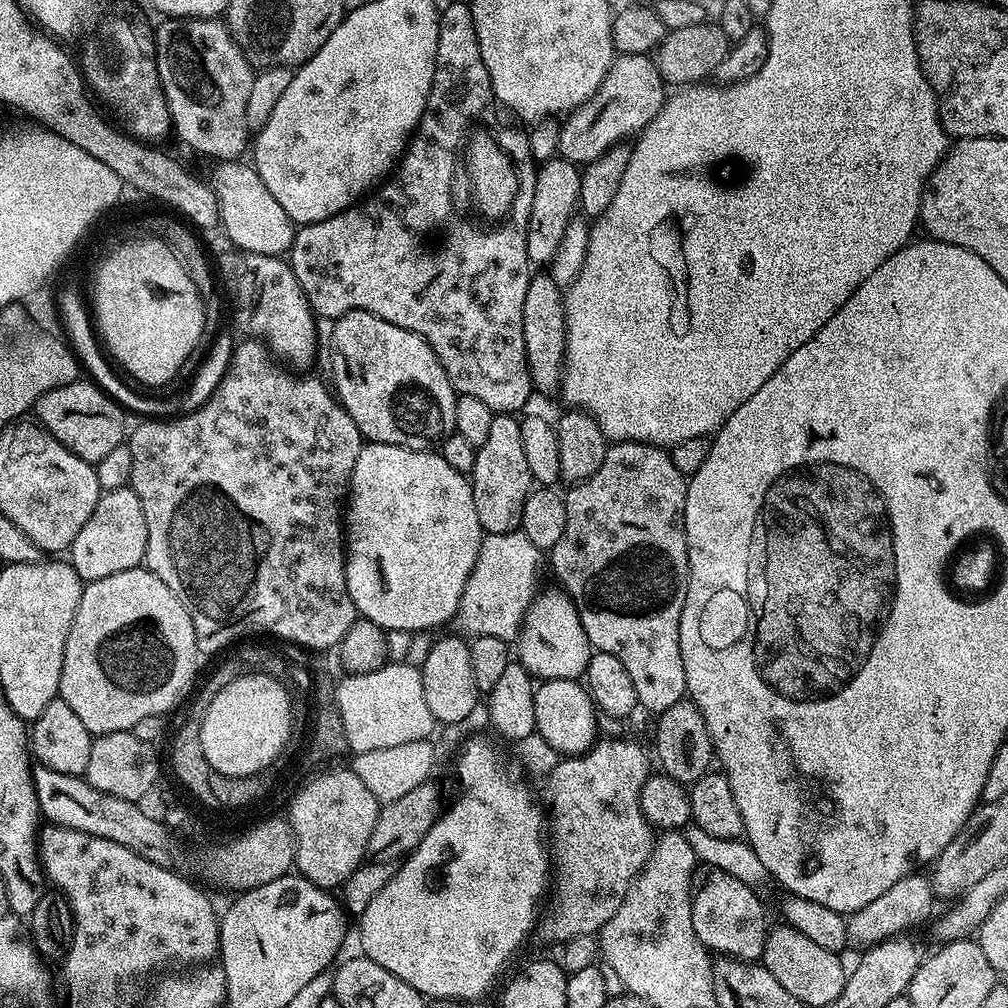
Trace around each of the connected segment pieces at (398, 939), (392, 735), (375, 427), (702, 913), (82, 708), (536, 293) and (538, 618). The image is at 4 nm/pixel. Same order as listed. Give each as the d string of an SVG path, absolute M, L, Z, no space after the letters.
M472 740L463 745L464 753L456 760L456 784L460 787L461 796L452 805L441 811L440 817L434 822L434 826L422 838L422 842L413 852L408 853L406 859L397 867L396 873L374 898L366 906L364 913L358 916L360 922L360 948L363 955L368 956L378 966L390 970L406 986L414 986L429 1001L439 1002L442 1000L480 1000L496 984L496 979L504 972L504 967L512 960L512 955L524 944L524 939L533 935L538 923L538 911L536 907L540 904L540 895L547 893L550 888L550 873L554 864L550 859L550 848L540 835L546 832L546 812L532 801L532 792L519 780L512 776L512 772L503 764L504 756L496 752L496 748L488 740Z
M387 662L370 673L351 673L336 684L338 710L345 726L348 747L353 753L403 746L406 742L427 740L434 721L422 690L419 667Z
M348 312L345 316L339 317L335 321L336 329L332 332L332 380L335 395L338 397L345 410L354 418L354 424L358 426L361 437L365 441L373 444L389 444L390 446L402 446L403 448L413 448L414 450L432 450L443 445L445 438L453 435L456 431L454 422L454 406L458 395L452 387L450 378L446 370L438 362L434 350L418 334L410 330L402 330L402 326L394 326L394 322L386 322L378 318L373 312Z
M707 866L697 867L692 889L692 921L694 934L698 934L698 942L709 953L720 958L731 958L745 962L756 962L763 957L766 938L770 931L770 923L764 917L764 904L759 900L757 889L749 884L738 882L734 874L726 874L726 870L718 870Z
M147 567L122 570L122 574L110 574L110 578L85 583L66 638L58 696L78 714L82 726L86 726L93 737L130 732L139 729L143 720L170 711L187 694L196 676L196 656L194 622L186 606L178 602L178 594Z
M551 274L533 275L526 286L526 302L522 302L522 338L526 342L526 362L532 375L532 386L537 393L561 391L564 383L564 351L566 350L565 293L554 282Z
M556 586L549 592L541 591L526 613L514 644L514 652L521 666L540 682L580 680L588 671L593 651L592 643L586 638L586 630L582 630L582 618L578 618L578 610L572 599Z

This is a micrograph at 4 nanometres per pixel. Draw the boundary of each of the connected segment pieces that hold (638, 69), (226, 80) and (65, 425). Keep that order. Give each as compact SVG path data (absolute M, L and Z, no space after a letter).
M642 53L617 55L602 82L602 86L598 86L596 93L584 104L578 105L573 112L567 113L566 119L560 124L559 155L577 166L587 166L594 163L603 152L628 138L624 136L632 138L643 132L646 125L659 114L665 99L666 85L660 76L660 68L651 55Z
M186 17L160 21L160 28L158 24L154 32L156 65L172 115L174 136L186 147L213 156L213 161L240 160L250 144L246 98L250 98L253 64L236 45L223 19Z
M81 378L50 390L36 401L34 409L35 415L40 415L39 423L55 440L62 442L62 446L93 466L102 462L102 458L106 458L114 446L123 444L126 440L125 409L101 385L100 388L91 384L87 378Z

